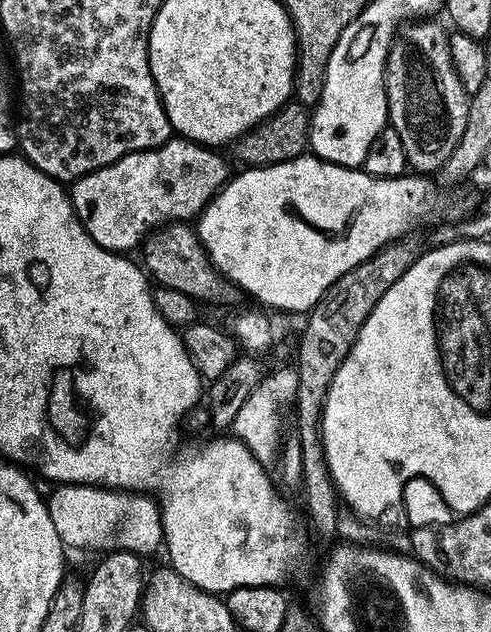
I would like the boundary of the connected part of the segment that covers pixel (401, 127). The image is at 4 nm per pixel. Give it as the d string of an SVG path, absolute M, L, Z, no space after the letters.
M412 19L401 25L392 40L384 68L388 125L402 139L408 169L420 175L443 170L446 159L458 147L458 139L462 139L462 131L466 131L470 100L452 62L449 30L432 20L436 19Z

